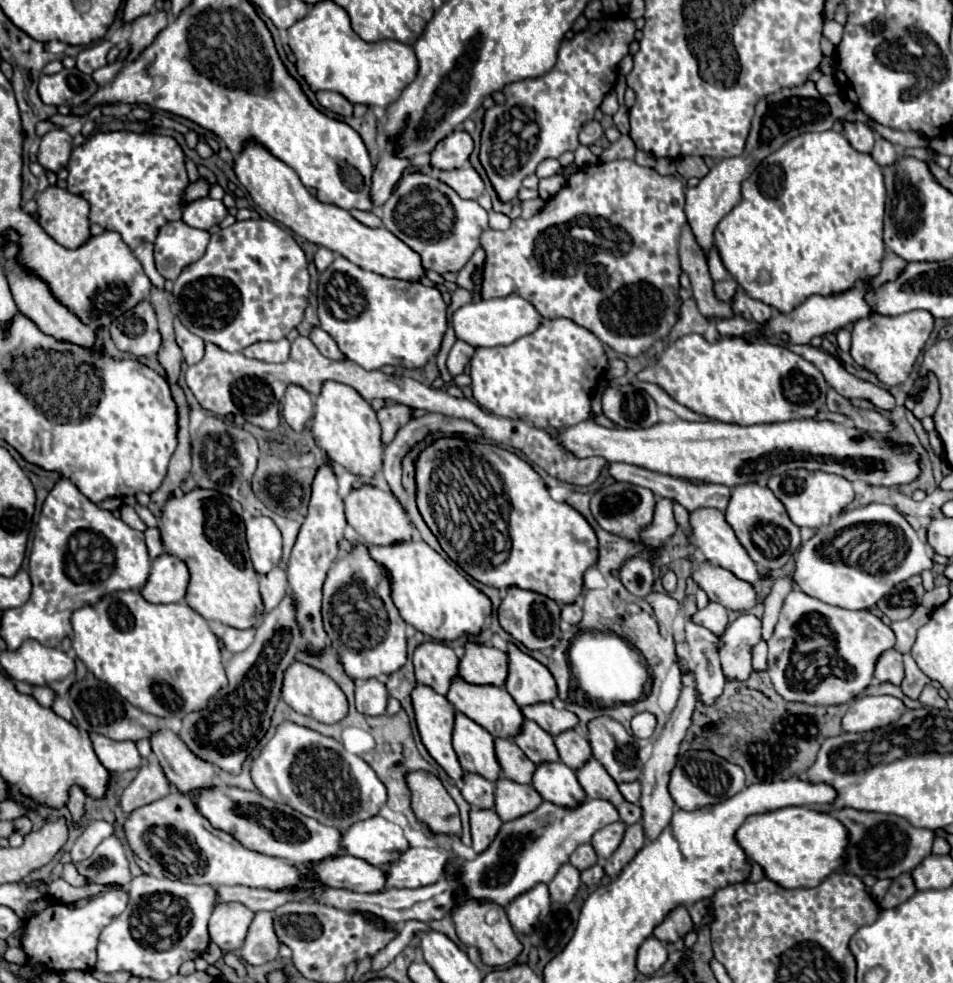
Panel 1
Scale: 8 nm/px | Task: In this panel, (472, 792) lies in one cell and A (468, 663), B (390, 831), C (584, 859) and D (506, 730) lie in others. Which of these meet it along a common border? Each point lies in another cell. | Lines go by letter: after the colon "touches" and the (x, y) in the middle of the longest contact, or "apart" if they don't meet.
A: apart
B: apart
C: apart
D: apart

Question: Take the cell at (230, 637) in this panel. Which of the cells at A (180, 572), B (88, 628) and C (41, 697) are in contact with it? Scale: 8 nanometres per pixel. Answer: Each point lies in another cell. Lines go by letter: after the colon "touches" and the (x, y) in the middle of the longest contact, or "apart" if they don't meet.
A: apart
B: touches (215, 632)
C: apart

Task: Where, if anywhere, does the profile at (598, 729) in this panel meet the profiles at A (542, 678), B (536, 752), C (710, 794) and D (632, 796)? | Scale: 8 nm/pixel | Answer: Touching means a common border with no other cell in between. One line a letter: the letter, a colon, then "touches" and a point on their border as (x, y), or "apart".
A: apart
B: apart
C: apart
D: touches (627, 781)

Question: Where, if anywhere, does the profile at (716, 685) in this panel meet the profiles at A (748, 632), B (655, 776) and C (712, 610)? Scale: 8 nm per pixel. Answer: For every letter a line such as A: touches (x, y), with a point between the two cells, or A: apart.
A: touches (719, 659)
B: touches (694, 685)
C: touches (701, 625)

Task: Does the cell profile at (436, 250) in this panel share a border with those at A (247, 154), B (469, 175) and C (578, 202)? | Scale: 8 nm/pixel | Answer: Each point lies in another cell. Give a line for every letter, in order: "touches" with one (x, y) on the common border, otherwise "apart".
A: touches (405, 245)
B: touches (454, 190)
C: touches (479, 237)

